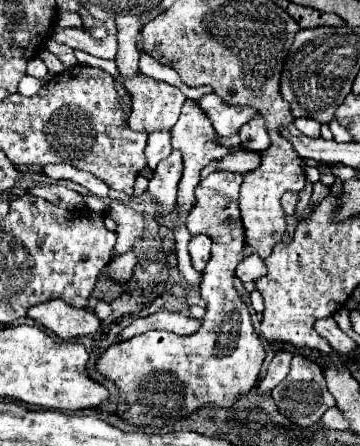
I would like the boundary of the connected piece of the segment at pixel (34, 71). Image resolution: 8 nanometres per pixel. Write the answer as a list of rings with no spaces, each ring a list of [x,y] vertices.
[[[34,56],[32,62],[28,62],[28,72],[26,74],[34,76],[34,78],[44,78],[48,74],[48,68],[46,68],[46,64],[38,56]]]

